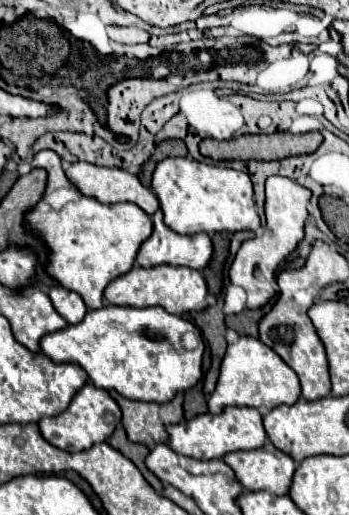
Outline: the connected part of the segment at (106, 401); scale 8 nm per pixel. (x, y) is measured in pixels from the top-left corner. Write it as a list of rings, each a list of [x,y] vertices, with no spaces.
[[[85,384],[75,398],[71,400],[69,408],[57,416],[51,418],[43,418],[39,422],[41,434],[47,442],[51,442],[53,446],[67,450],[67,452],[79,452],[79,450],[87,450],[97,442],[107,442],[109,436],[113,434],[115,426],[121,422],[121,408],[119,404],[109,396],[107,390],[101,390],[93,384]]]

